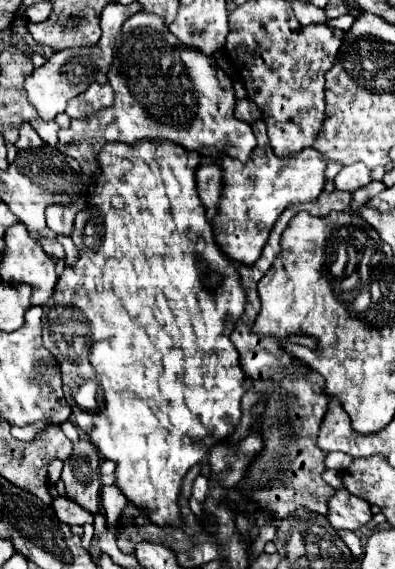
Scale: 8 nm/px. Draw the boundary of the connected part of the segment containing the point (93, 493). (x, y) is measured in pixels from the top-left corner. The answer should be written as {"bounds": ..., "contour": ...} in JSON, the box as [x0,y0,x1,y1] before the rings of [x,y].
{"bounds":[61,442,101,514],"contour":[[[75,442],[73,454],[63,462],[61,478],[65,482],[67,496],[85,508],[91,514],[101,512],[99,492],[101,492],[101,474],[99,466],[89,466],[83,456],[99,456],[95,448],[87,446],[87,442]]]}

